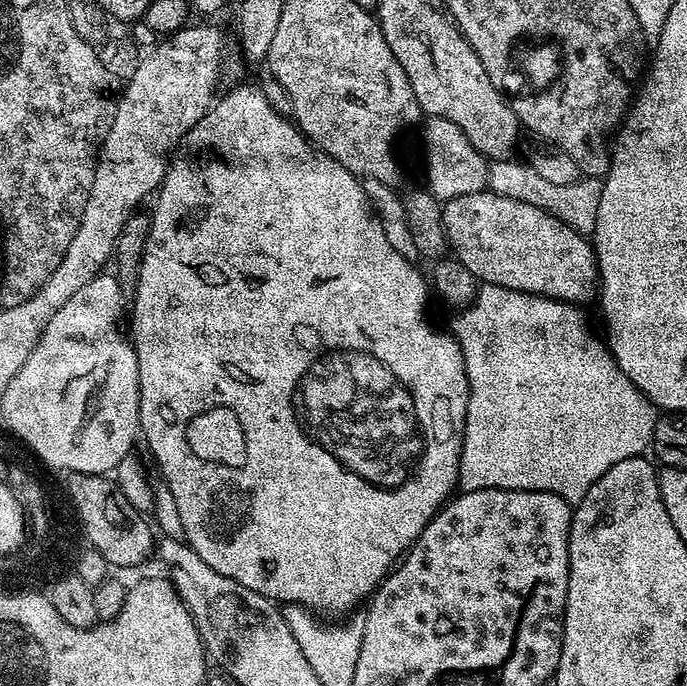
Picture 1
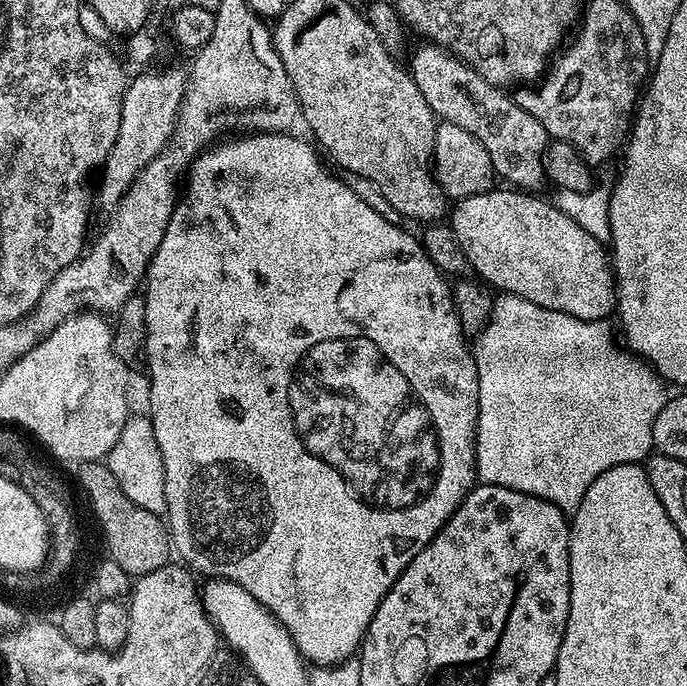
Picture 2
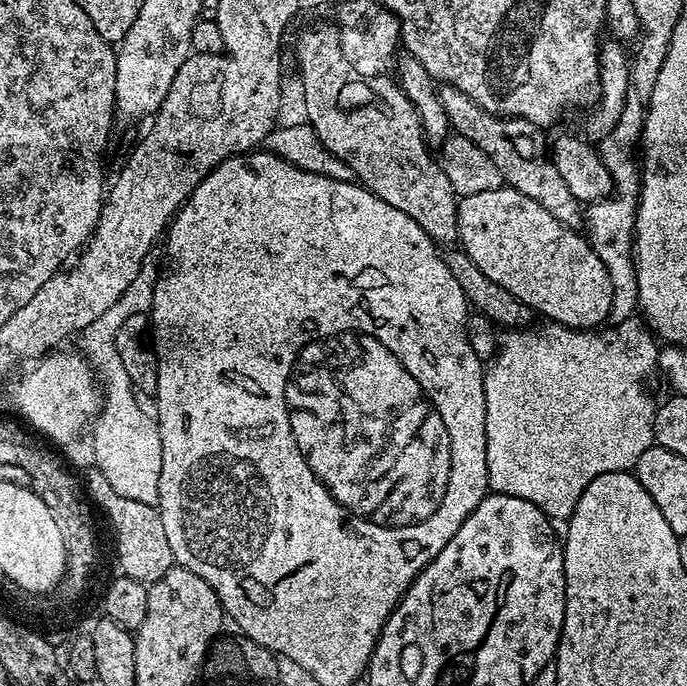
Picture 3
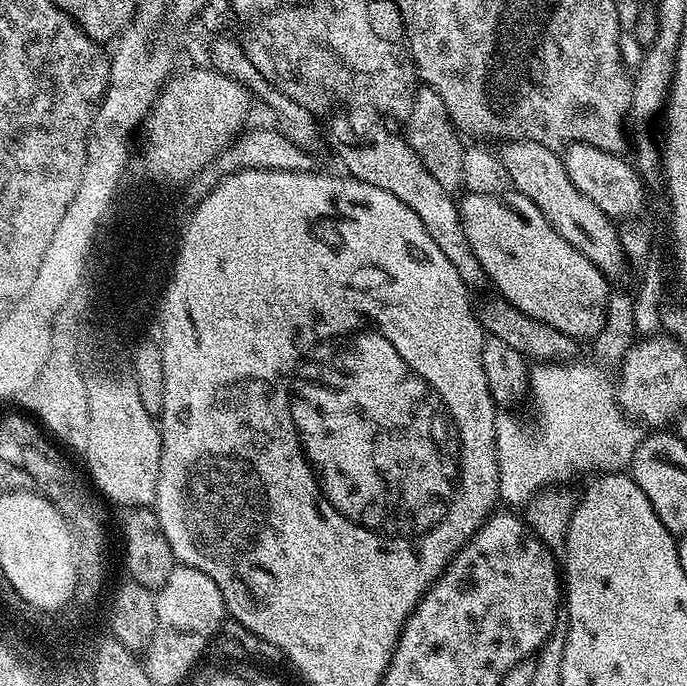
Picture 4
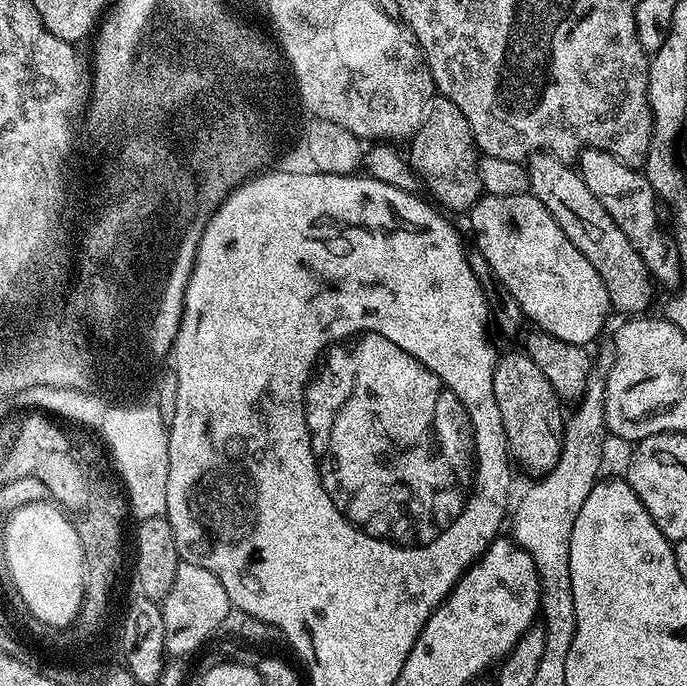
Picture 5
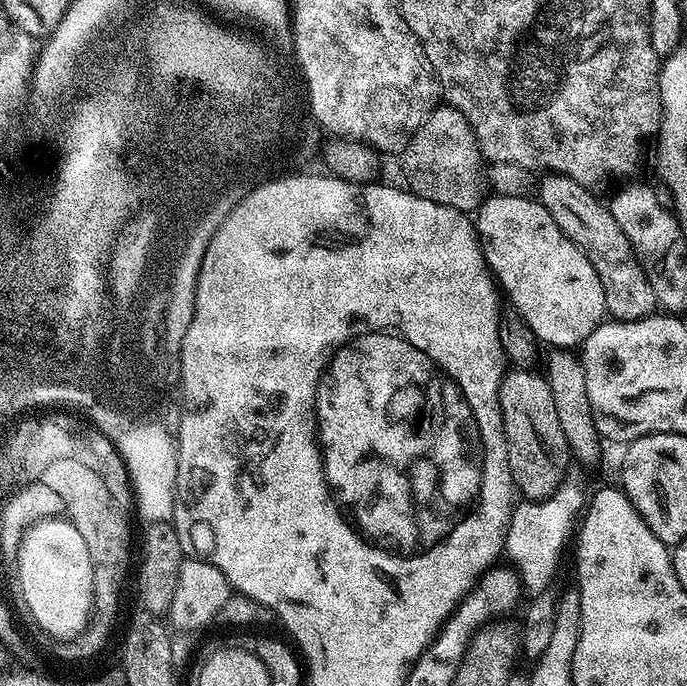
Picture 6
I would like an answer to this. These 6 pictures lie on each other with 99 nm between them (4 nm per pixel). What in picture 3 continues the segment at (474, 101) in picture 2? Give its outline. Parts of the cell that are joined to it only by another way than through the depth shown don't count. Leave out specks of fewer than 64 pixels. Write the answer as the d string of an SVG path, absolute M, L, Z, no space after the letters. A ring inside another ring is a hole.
M444 86L439 89L439 93L451 131L457 136L470 138L470 142L474 142L478 150L490 154L494 166L502 170L502 178L507 187L526 194L526 198L534 198L534 202L538 202L542 210L554 214L554 218L558 218L558 222L566 227L579 229L583 225L582 201L570 194L566 182L558 175L546 140L544 144L543 131L538 130L536 125L513 116L491 116L457 88Z

